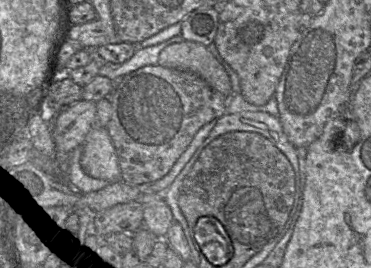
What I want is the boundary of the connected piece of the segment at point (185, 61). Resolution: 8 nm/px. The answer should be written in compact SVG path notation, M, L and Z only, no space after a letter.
M185 40L170 44L160 52L158 64L196 73L226 97L232 93L228 74L201 43Z

